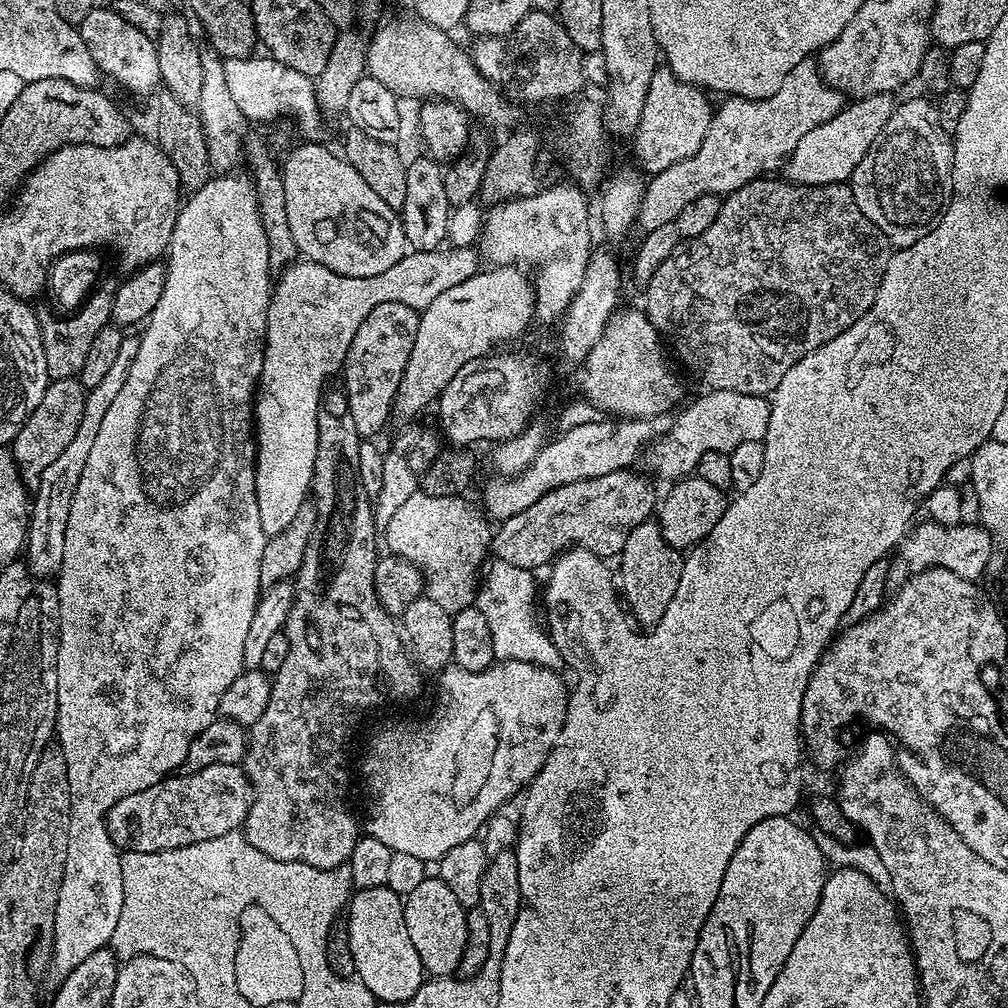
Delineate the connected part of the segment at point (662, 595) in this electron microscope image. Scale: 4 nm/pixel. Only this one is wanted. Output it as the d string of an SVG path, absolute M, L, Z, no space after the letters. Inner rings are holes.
M649 518L640 525L634 526L618 555L618 562L620 562L618 592L631 619L633 616L641 624L637 624L641 629L655 628L662 614L666 614L666 606L670 606L670 598L674 598L674 590L678 590L678 581L682 579L684 556L681 549L671 548L670 545L665 544L659 523Z

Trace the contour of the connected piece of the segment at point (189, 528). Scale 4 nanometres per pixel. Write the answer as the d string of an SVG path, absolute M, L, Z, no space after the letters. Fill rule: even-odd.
M233 170L223 174L216 174L206 182L201 189L191 193L181 203L178 222L174 226L172 243L169 244L166 253L166 286L162 290L162 298L158 298L158 306L147 317L143 325L144 336L139 337L140 349L138 356L130 366L126 382L123 383L122 390L118 393L118 398L111 403L110 410L106 411L106 418L99 427L99 433L95 437L94 446L87 456L86 466L83 467L82 478L79 479L78 490L74 493L74 502L70 507L70 518L66 527L65 550L62 555L62 564L55 581L56 593L60 599L60 641L58 642L58 714L56 715L56 735L62 754L66 754L66 778L70 782L70 846L66 854L66 870L62 874L62 890L58 890L58 906L54 914L54 946L52 947L52 968L49 973L49 981L59 984L64 980L65 974L74 970L74 966L79 966L85 958L90 958L94 950L102 950L109 947L112 942L112 935L118 926L118 917L122 914L122 898L124 897L124 883L122 882L122 862L120 861L122 852L117 845L113 844L108 836L108 825L106 817L108 811L122 798L130 794L138 794L155 784L161 784L165 776L173 775L183 765L186 754L190 750L190 742L210 726L210 722L218 719L220 710L220 699L222 694L226 694L226 686L234 682L241 672L245 671L243 666L243 647L245 645L246 634L249 633L251 618L254 617L256 604L261 598L262 589L260 587L260 567L262 566L262 550L269 540L268 535L262 530L262 517L258 514L258 498L256 497L256 433L254 431L254 401L256 398L256 386L260 383L262 374L262 362L264 361L264 341L266 340L266 330L268 329L268 307L272 301L272 289L274 287L274 269L270 266L270 246L266 246L266 230L262 228L262 218L258 210L258 198L256 197L256 187L252 185L251 175L247 171Z

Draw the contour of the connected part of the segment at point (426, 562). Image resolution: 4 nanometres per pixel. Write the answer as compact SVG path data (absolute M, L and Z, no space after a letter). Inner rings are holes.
M418 491L397 509L384 531L387 549L420 570L427 599L453 614L475 603L484 560L491 549L491 523L483 511L476 510L467 500Z

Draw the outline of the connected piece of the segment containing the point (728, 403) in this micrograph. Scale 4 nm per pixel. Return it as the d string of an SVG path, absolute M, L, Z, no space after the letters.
M708 390L705 393L680 417L677 415L668 432L653 440L643 453L643 463L648 463L649 470L657 472L667 482L693 475L698 466L698 458L702 458L706 450L732 453L742 442L763 441L766 426L770 426L770 404L765 397L726 390Z

